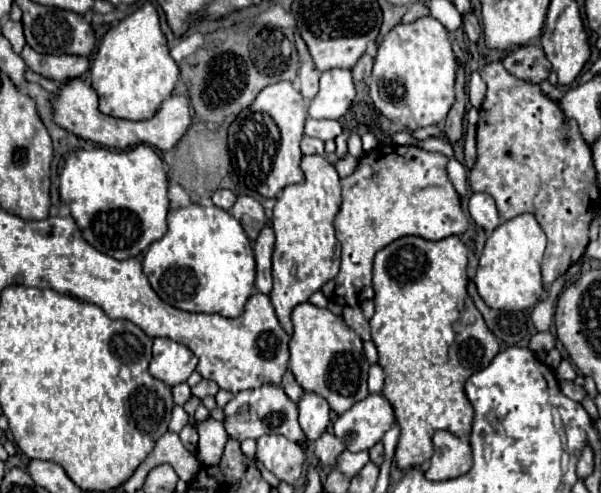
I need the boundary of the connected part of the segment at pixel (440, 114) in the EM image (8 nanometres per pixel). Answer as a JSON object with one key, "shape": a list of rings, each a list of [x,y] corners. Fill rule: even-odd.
{"shape":[[[434,17],[400,23],[386,33],[374,59],[370,97],[376,109],[400,129],[418,129],[446,119],[454,103],[456,57],[446,27]]]}

